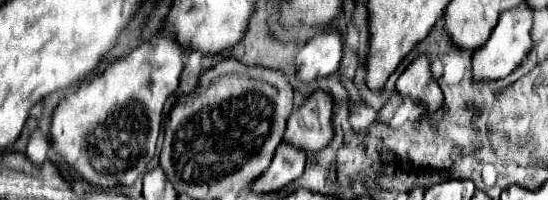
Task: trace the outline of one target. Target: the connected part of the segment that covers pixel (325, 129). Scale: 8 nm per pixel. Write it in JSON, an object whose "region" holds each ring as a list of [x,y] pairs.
{"region":[[[315,92],[305,100],[303,106],[291,112],[283,142],[311,154],[323,150],[333,136],[331,114],[331,98],[327,98],[327,94]]]}

